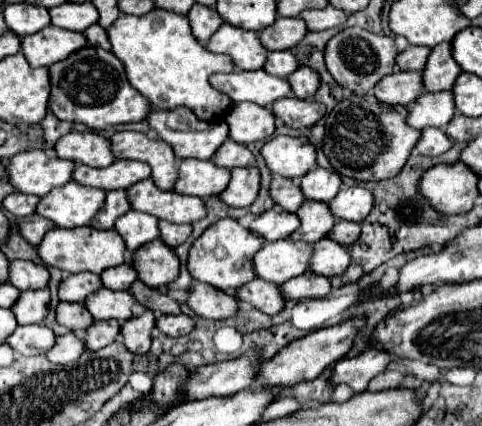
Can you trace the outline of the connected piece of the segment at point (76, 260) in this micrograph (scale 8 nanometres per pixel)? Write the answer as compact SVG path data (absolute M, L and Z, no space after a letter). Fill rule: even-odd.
M76 227L76 229L50 229L42 243L38 245L38 257L46 267L58 267L60 271L66 273L82 273L82 271L92 271L92 273L102 273L108 267L116 267L124 263L124 239L112 229L112 231L98 231L98 229L88 229L88 227Z

